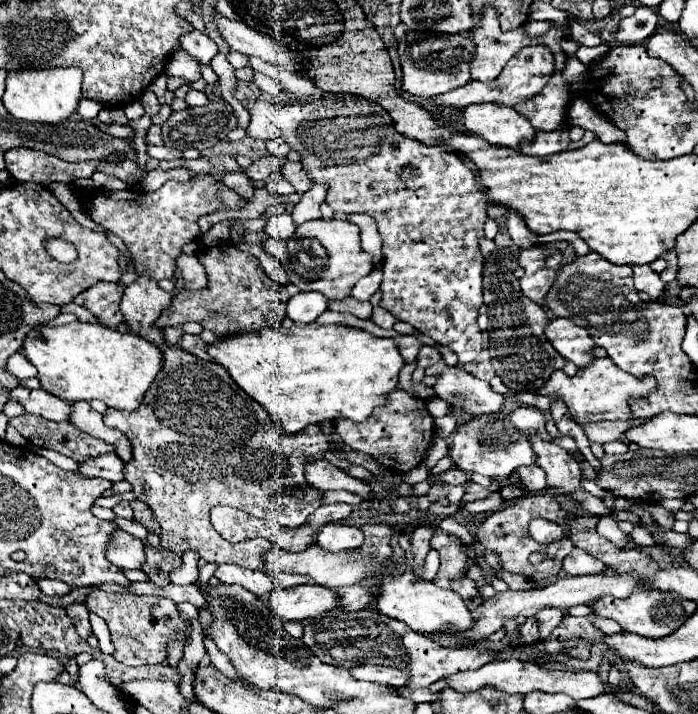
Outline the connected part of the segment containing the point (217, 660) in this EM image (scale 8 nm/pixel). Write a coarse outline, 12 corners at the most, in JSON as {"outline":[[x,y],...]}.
{"outline":[[205,634],[204,644],[211,663],[232,680],[248,682],[238,675],[225,654]]}

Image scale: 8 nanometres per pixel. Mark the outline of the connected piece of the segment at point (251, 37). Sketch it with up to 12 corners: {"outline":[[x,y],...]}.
{"outline":[[213,14],[221,38],[235,52],[285,70],[301,64],[295,50],[243,22]]}

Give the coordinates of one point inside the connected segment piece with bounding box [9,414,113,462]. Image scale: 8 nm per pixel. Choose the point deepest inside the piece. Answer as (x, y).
(63, 437)

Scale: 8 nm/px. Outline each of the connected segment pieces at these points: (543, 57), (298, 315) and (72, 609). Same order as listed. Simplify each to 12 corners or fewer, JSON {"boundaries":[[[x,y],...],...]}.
{"boundaries":[[[527,46],[493,82],[439,94],[437,106],[485,102],[517,106],[549,82],[555,60],[547,46]],[[299,292],[289,300],[287,316],[311,324],[327,308],[321,292]],[[85,604],[65,608],[77,634],[87,640],[91,624]]]}

